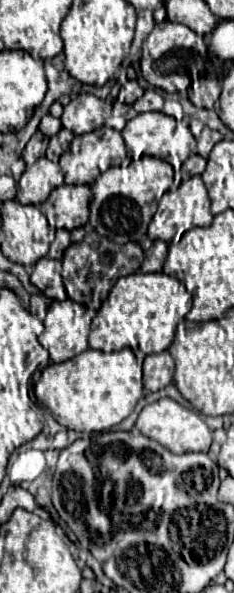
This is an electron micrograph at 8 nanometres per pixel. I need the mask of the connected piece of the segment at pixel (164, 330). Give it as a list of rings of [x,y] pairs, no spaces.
[[[133,273],[121,277],[109,291],[109,297],[91,323],[89,347],[107,353],[129,347],[131,351],[135,351],[135,357],[141,363],[147,355],[161,353],[171,345],[175,327],[185,319],[189,309],[191,295],[175,277],[169,277],[165,273]]]

